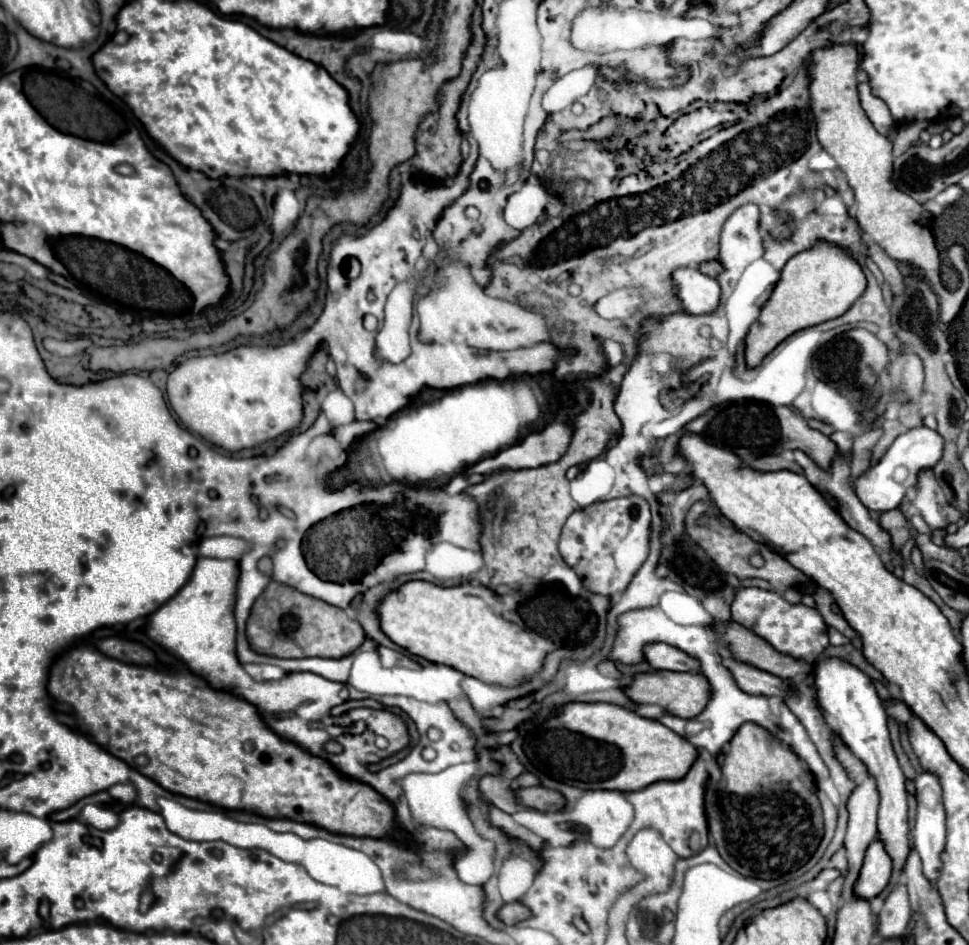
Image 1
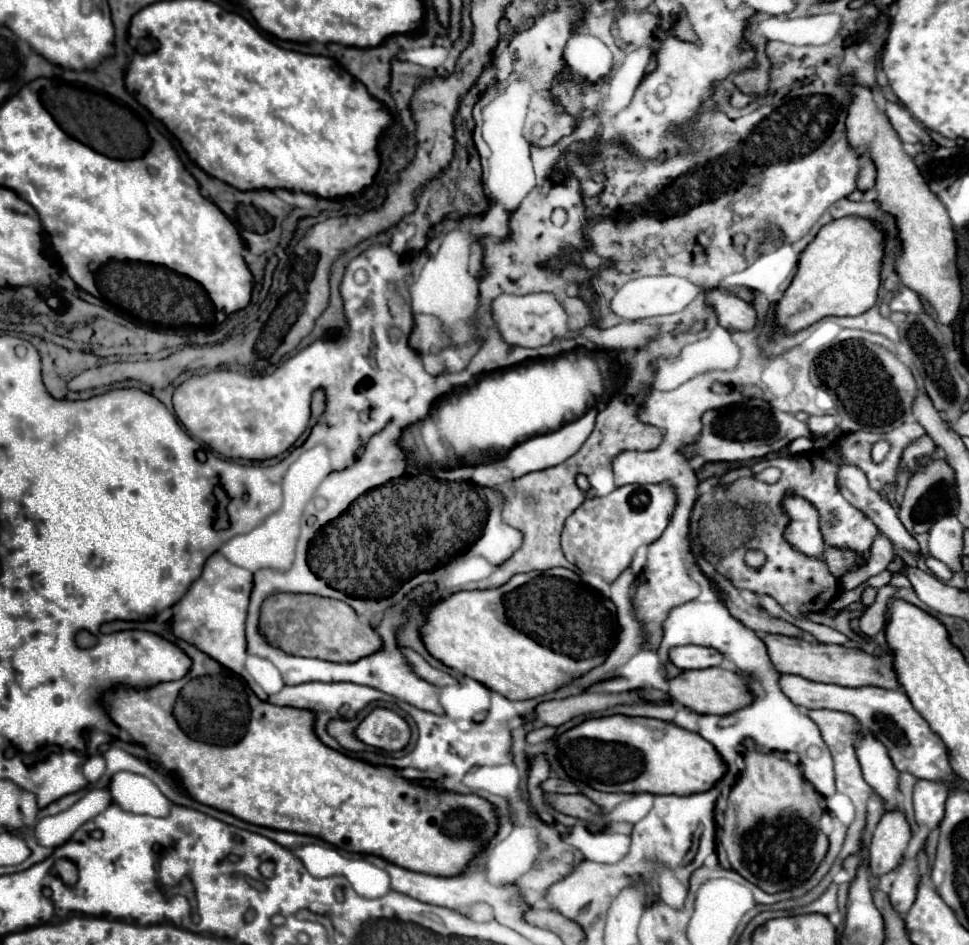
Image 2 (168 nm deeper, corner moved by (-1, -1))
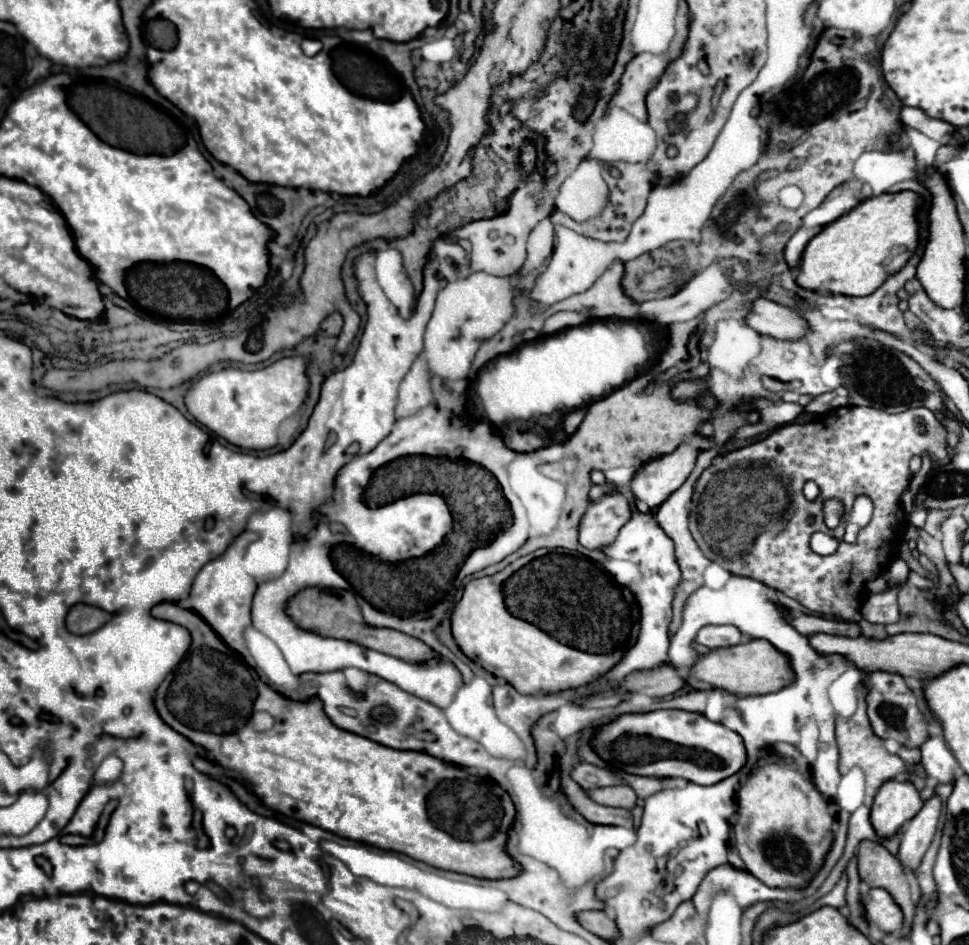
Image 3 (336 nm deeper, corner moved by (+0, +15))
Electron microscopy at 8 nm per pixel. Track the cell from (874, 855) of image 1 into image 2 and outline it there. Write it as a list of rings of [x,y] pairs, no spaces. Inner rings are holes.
[[[885,812],[879,820],[873,840],[869,846],[869,870],[873,878],[881,878],[883,874],[897,868],[903,858],[903,852],[911,840],[911,830],[905,816],[895,812]]]

